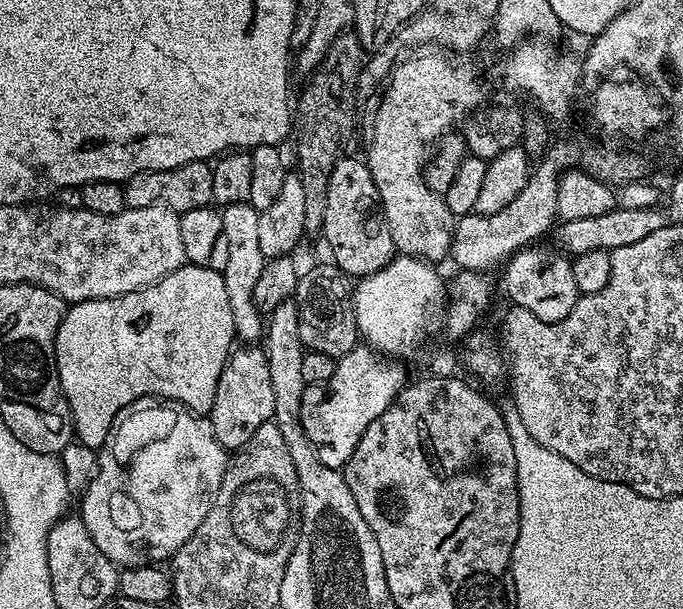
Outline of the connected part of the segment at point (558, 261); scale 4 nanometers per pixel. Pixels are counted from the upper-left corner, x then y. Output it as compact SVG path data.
M533 242L526 248L512 253L508 257L504 268L504 292L512 299L511 303L522 310L530 310L534 318L538 318L547 324L558 322L570 314L570 310L575 306L580 291L578 286L574 286L574 270L572 269L572 260L559 247L551 246L547 248L544 242Z

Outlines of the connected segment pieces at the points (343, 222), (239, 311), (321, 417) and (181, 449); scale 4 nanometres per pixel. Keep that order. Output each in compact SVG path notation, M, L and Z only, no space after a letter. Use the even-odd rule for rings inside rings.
M345 154L336 163L334 170L330 170L323 238L332 251L331 263L341 268L349 278L374 274L392 260L394 249L390 230L384 221L384 213L380 211L378 190L363 159L355 160L351 154Z
M226 204L220 212L222 230L226 230L226 242L230 245L230 255L226 261L226 270L222 273L226 282L226 294L230 298L230 310L234 314L236 335L241 341L256 342L263 337L266 327L265 317L254 306L254 285L258 274L262 274L266 258L258 246L258 218L260 213L255 206L246 204Z
M367 346L351 348L336 360L336 369L326 386L305 383L300 407L300 425L318 458L326 466L343 469L344 463L354 454L354 446L366 434L366 426L374 422L392 405L396 395L406 387L404 372L391 368L383 355Z
M170 400L178 414L188 418L178 418L172 428L172 462L164 468L144 468L138 464L132 474L132 484L126 489L134 503L140 507L140 521L133 528L123 528L116 521L114 506L106 506L106 486L94 486L98 482L93 476L88 487L83 489L78 515L84 528L94 538L94 546L106 554L117 566L143 564L146 558L152 562L164 562L175 556L212 508L214 498L222 486L224 471L228 469L229 453L214 439L211 419L190 411L182 404ZM164 560L164 561L160 561Z

